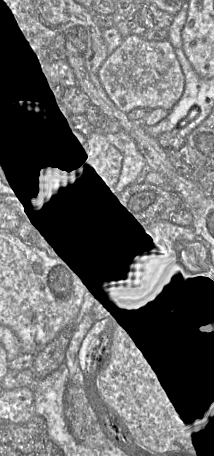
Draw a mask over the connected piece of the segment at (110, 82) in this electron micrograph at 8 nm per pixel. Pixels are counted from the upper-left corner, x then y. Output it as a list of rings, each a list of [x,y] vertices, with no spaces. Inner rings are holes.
[[[139,35],[124,37],[120,46],[105,59],[97,75],[109,100],[126,114],[136,108],[170,111],[185,88],[185,77],[170,41],[148,41]]]

